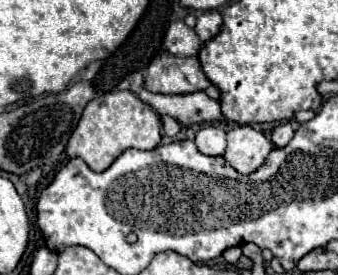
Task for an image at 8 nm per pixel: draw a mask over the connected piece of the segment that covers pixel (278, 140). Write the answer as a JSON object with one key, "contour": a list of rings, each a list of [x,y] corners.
{"contour":[[[283,123],[273,129],[271,141],[275,143],[275,147],[285,147],[291,141],[291,137],[293,137],[293,127],[289,123]]]}

